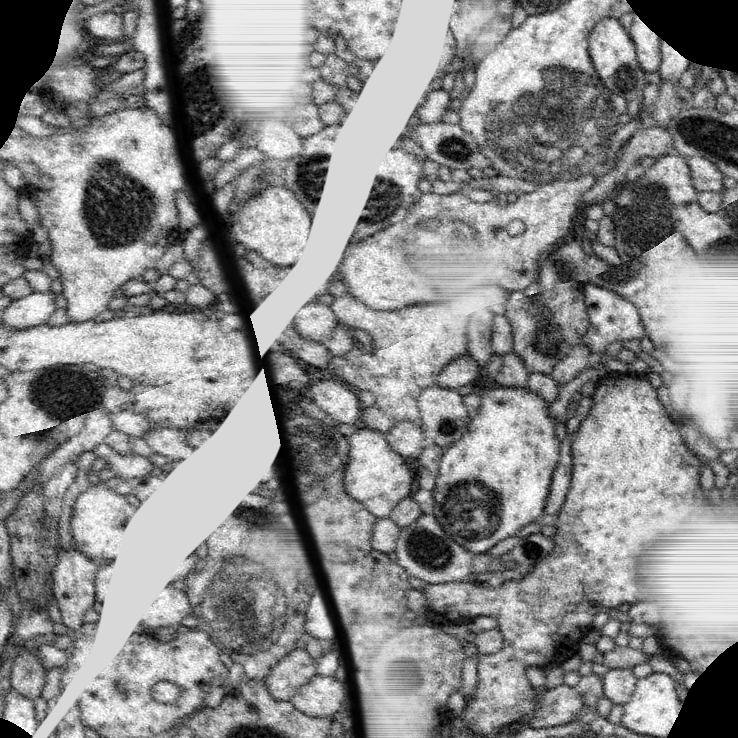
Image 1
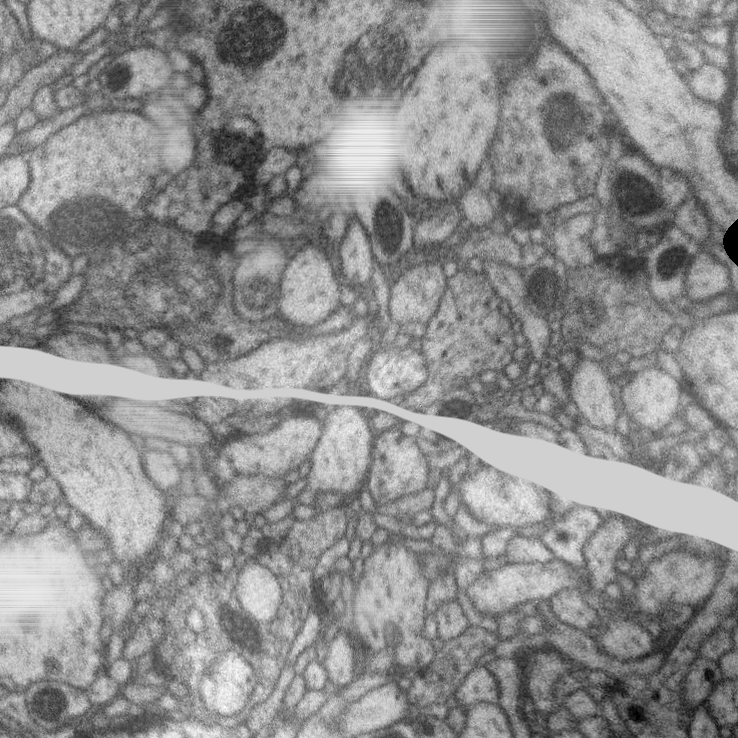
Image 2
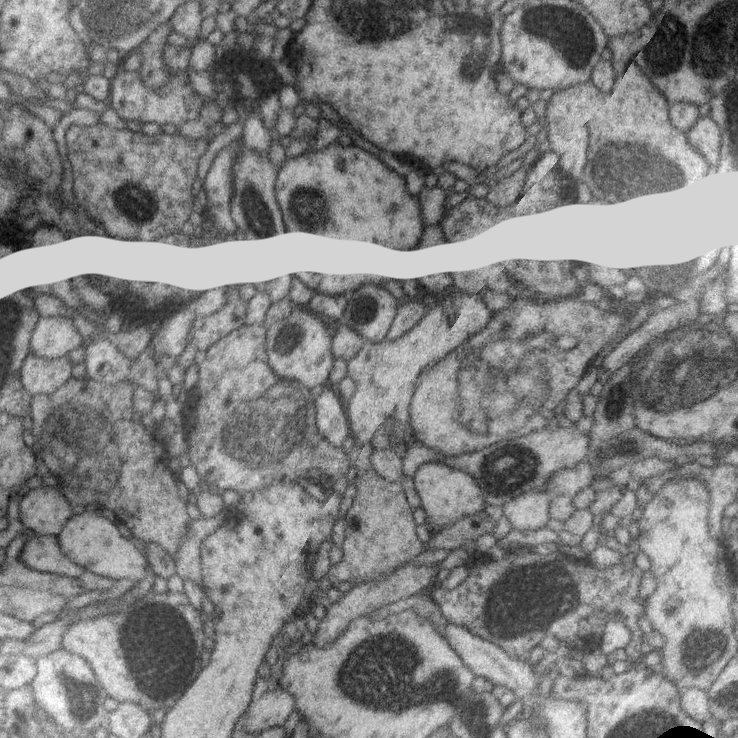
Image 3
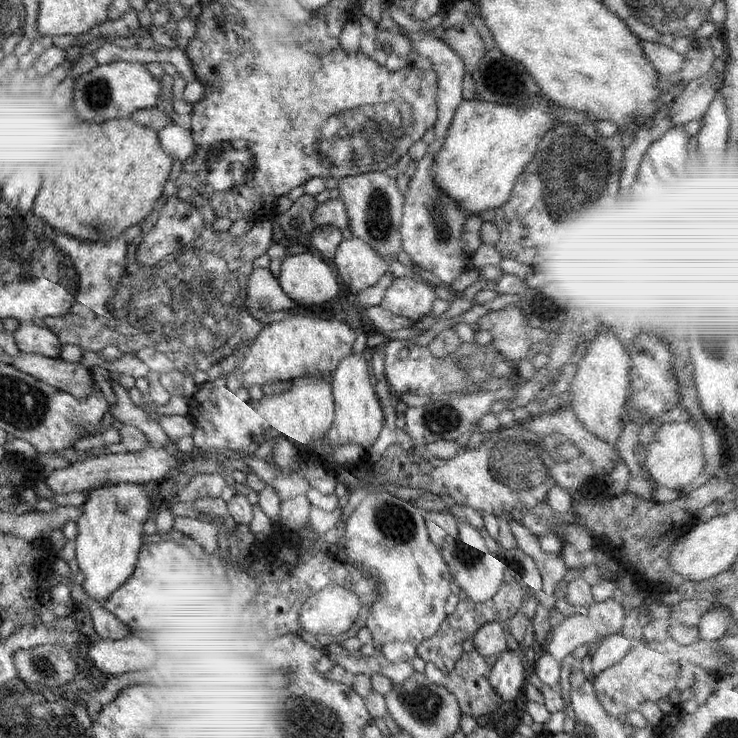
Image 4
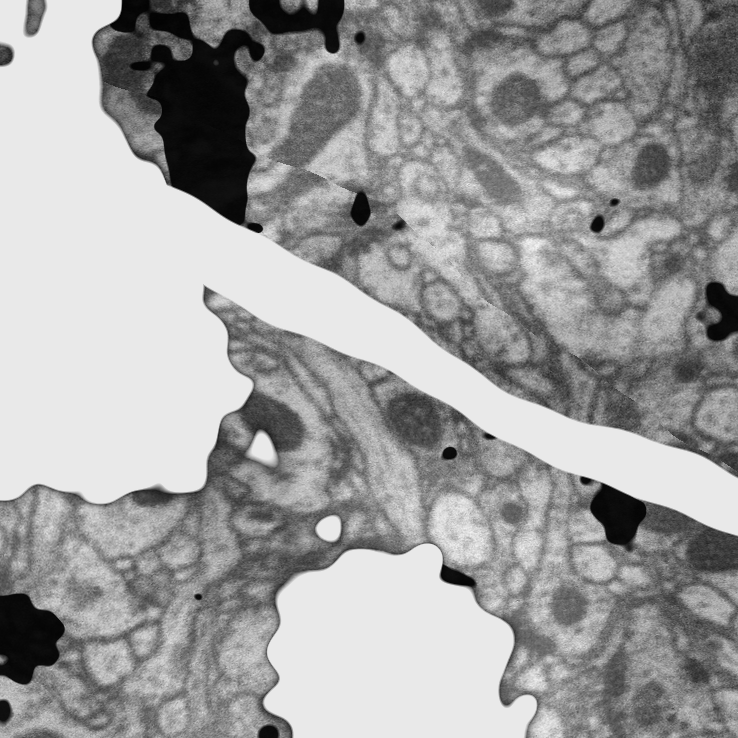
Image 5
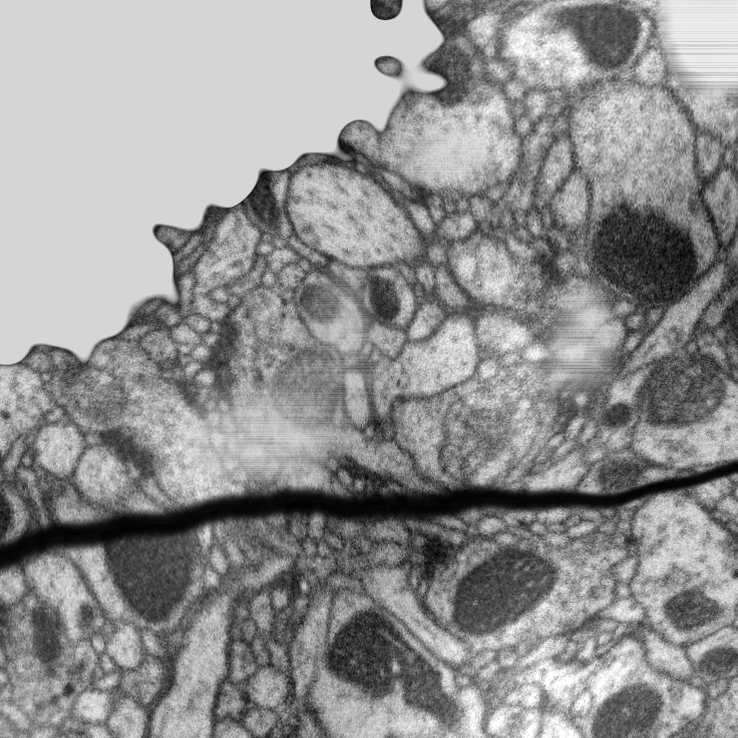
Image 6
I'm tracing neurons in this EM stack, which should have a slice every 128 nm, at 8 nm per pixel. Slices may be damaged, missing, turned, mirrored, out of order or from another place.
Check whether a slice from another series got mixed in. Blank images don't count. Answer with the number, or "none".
5

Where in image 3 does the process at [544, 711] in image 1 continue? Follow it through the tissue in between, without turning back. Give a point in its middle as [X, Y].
[187, 20]

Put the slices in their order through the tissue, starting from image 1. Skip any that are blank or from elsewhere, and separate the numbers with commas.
1, 3, 6, 2, 4

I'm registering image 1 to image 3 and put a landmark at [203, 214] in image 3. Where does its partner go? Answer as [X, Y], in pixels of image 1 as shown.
[416, 611]

